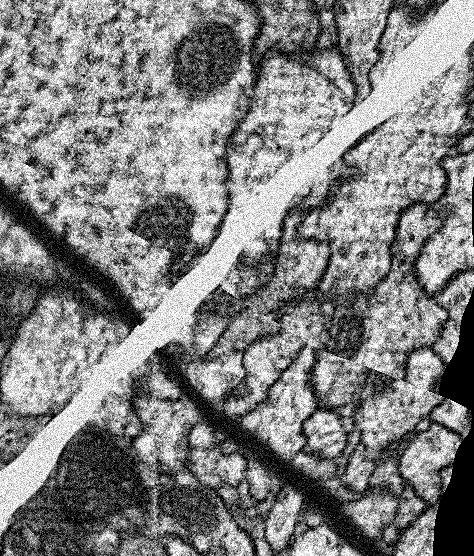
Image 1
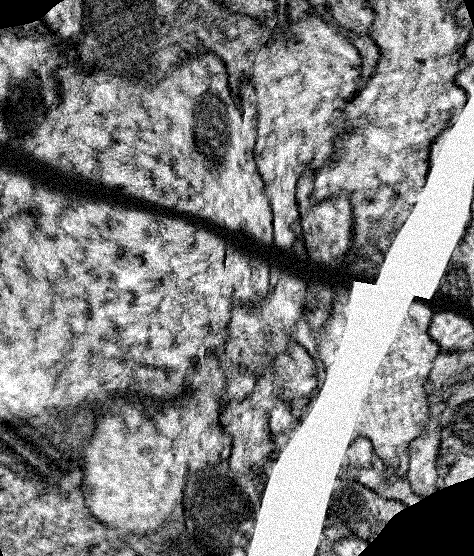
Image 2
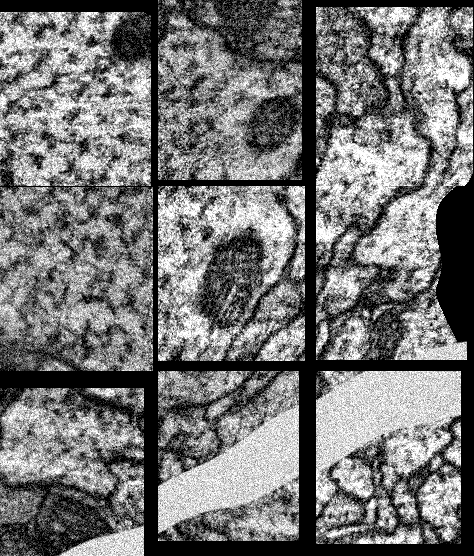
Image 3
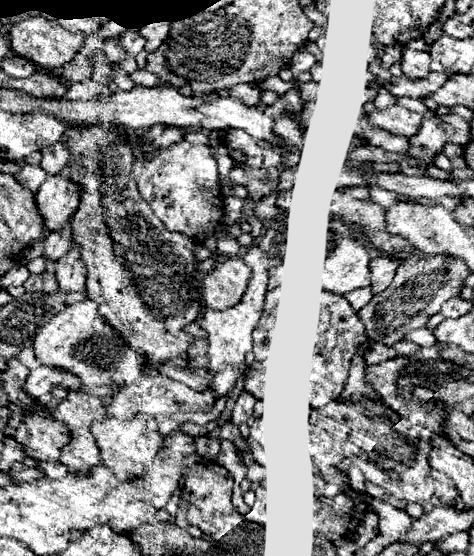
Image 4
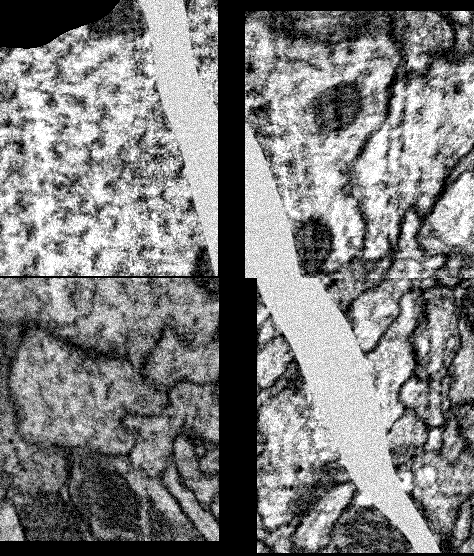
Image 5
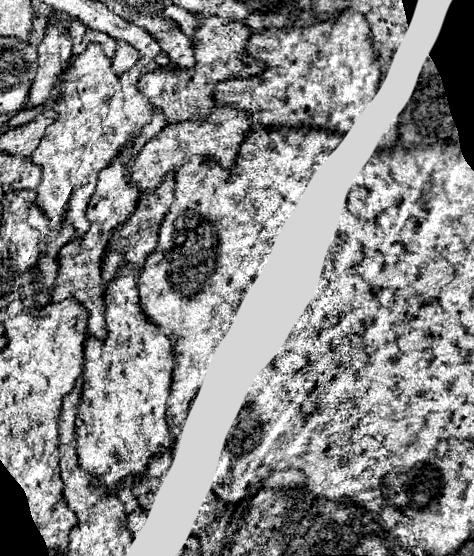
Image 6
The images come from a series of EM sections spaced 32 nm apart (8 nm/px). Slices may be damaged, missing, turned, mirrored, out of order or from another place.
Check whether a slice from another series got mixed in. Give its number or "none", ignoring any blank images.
4

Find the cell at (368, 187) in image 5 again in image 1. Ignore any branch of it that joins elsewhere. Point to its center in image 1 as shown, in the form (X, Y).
(306, 100)

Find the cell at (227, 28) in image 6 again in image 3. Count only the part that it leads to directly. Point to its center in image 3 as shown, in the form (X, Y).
(185, 431)

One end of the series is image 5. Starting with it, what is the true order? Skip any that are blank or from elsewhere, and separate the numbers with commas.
5, 6, 3, 2, 1

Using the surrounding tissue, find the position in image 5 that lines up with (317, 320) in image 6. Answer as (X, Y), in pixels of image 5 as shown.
(158, 209)

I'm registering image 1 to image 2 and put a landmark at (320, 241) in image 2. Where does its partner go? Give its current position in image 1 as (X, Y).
(291, 267)

